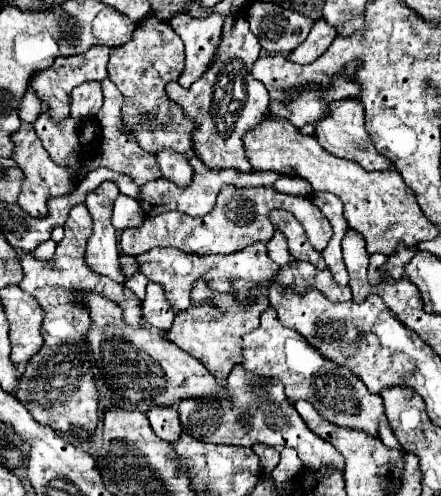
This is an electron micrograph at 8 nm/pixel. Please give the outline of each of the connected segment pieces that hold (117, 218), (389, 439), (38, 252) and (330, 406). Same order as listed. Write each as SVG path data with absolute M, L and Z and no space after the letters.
M120 194L114 202L114 228L122 232L124 228L138 228L144 222L146 214L138 200Z
M386 420L380 424L380 440L384 442L386 448L396 448L396 450L400 450L400 444L396 442L396 436L392 434L392 430L390 430L390 426L388 426Z
M46 240L42 244L38 244L30 254L36 258L36 260L42 260L42 262L50 262L54 256L54 250L56 250L56 242L54 240Z
M264 310L260 316L260 326L242 336L242 356L242 368L246 372L280 380L290 404L308 400L330 424L378 436L378 422L384 416L382 398L378 394L370 394L364 382L360 382L350 370L344 370L334 362L324 360L322 354L316 354L316 350L312 350L304 342L304 336L300 336L296 330L284 328L274 310Z

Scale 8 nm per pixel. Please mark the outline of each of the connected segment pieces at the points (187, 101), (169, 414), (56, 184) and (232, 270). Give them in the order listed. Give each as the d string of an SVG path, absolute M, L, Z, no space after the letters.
M228 14L222 26L222 42L206 72L190 88L182 88L178 82L166 84L166 94L196 124L196 130L192 132L192 150L210 170L254 172L246 158L242 138L262 122L264 112L268 110L268 90L250 74L260 51L258 38L248 34L246 16Z
M154 406L146 412L148 420L150 420L150 426L154 430L154 434L166 442L176 442L182 434L182 428L180 428L180 420L178 420L178 414L174 408L170 406Z
M22 122L20 130L12 136L12 142L14 142L12 158L16 160L18 168L22 168L22 172L24 172L24 184L22 184L22 190L18 196L18 206L34 218L44 218L48 214L48 200L70 194L76 188L76 176L70 174L68 166L60 166L58 162L48 158L48 152L44 150L40 138L36 136L34 124Z
M254 242L252 246L246 246L244 250L228 256L198 256L198 254L186 254L182 250L164 248L164 250L148 250L144 254L138 254L136 260L140 264L140 272L148 280L160 282L166 288L168 302L172 304L174 310L188 310L190 286L196 278L208 278L208 282L212 282L212 288L220 293L238 293L274 278L280 270L280 266L268 256L266 242Z

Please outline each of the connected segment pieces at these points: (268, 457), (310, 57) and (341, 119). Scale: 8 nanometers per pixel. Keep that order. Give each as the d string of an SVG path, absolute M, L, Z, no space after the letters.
M254 444L252 450L260 456L260 464L262 464L262 472L268 476L280 462L280 450L274 446L266 446L266 444Z
M326 26L312 28L308 38L288 58L294 62L300 62L300 64L310 64L328 50L328 46L332 44L334 38L336 38L336 34L332 34L332 30L328 30Z
M354 98L334 100L332 102L332 114L328 114L328 118L322 118L316 124L314 136L320 140L324 150L328 150L330 154L336 154L340 158L354 160L368 172L370 170L388 170L394 166L388 158L376 154L376 148L372 146L372 140L368 138L368 134L364 130L364 108Z

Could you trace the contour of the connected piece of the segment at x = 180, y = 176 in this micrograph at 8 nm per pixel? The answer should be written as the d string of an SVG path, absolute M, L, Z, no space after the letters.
M160 150L156 152L156 160L158 160L158 166L160 166L160 172L162 172L162 178L174 182L176 186L188 186L192 182L192 166L188 162L188 156L186 154L180 154L176 150Z

